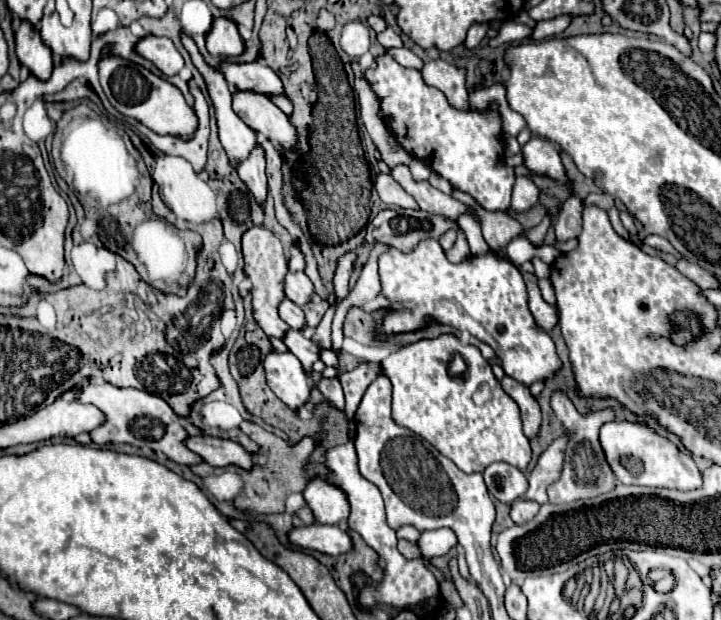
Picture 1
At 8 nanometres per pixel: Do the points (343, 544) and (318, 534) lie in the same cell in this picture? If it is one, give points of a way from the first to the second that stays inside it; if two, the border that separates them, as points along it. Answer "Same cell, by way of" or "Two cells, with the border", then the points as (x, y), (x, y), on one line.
Same cell, by way of (331, 534)

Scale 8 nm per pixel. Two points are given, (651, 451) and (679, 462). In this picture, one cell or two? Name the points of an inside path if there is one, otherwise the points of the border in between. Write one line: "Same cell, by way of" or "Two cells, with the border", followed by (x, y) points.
Same cell, by way of (673, 465)

